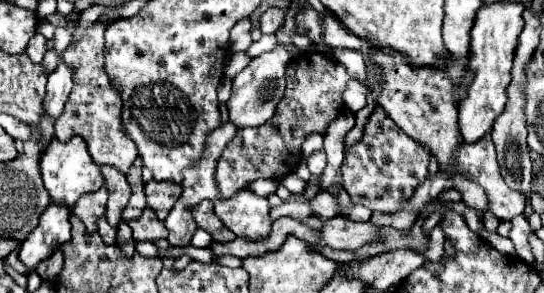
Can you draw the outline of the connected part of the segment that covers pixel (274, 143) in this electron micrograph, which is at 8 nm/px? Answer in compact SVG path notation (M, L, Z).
M319 52L301 54L286 69L285 94L277 104L275 116L257 128L241 128L227 144L217 162L217 186L225 198L231 198L251 180L283 178L301 160L301 144L309 134L325 134L327 126L343 112L343 92L349 72L341 62Z

